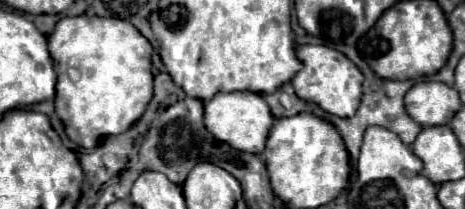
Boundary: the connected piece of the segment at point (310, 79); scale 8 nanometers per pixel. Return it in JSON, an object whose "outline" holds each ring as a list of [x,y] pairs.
{"outline":[[[300,44],[296,46],[298,58],[302,60],[302,70],[292,78],[292,86],[298,98],[306,102],[318,104],[324,112],[348,118],[354,116],[354,112],[360,106],[360,96],[362,96],[362,72],[358,66],[348,60],[342,52],[328,48],[328,46],[314,46],[314,44]]]}

